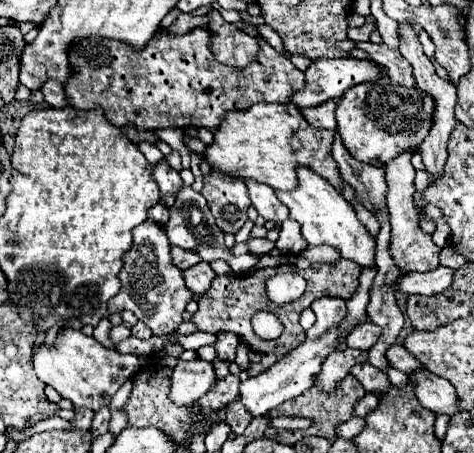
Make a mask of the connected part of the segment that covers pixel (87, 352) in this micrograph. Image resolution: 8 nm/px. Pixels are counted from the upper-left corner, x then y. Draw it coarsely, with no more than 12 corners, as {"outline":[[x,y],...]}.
{"outline":[[61,328],[33,368],[97,412],[139,370],[133,354]]}

